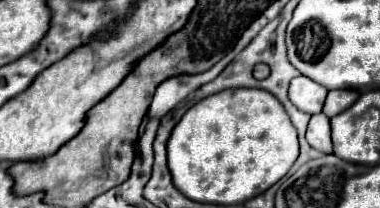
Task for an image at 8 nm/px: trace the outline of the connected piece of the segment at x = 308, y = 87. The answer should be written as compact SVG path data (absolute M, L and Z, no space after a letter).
M297 76L289 86L289 100L307 114L319 114L327 96L327 88L307 76Z

